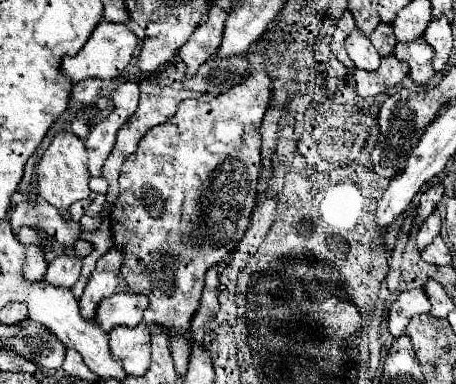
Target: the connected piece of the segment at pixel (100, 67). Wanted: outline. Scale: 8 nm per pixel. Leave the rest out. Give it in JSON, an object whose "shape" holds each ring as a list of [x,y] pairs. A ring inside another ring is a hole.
{"shape":[[[104,20],[96,26],[84,48],[76,56],[64,56],[60,62],[60,72],[70,78],[72,82],[82,82],[88,78],[98,78],[98,80],[110,80],[120,76],[120,72],[128,66],[132,60],[134,48],[138,44],[136,34],[126,28],[124,24],[106,24]]]}

